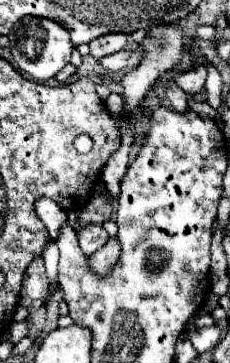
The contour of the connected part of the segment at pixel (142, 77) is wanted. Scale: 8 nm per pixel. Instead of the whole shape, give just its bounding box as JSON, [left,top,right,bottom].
[121,24,185,120]

